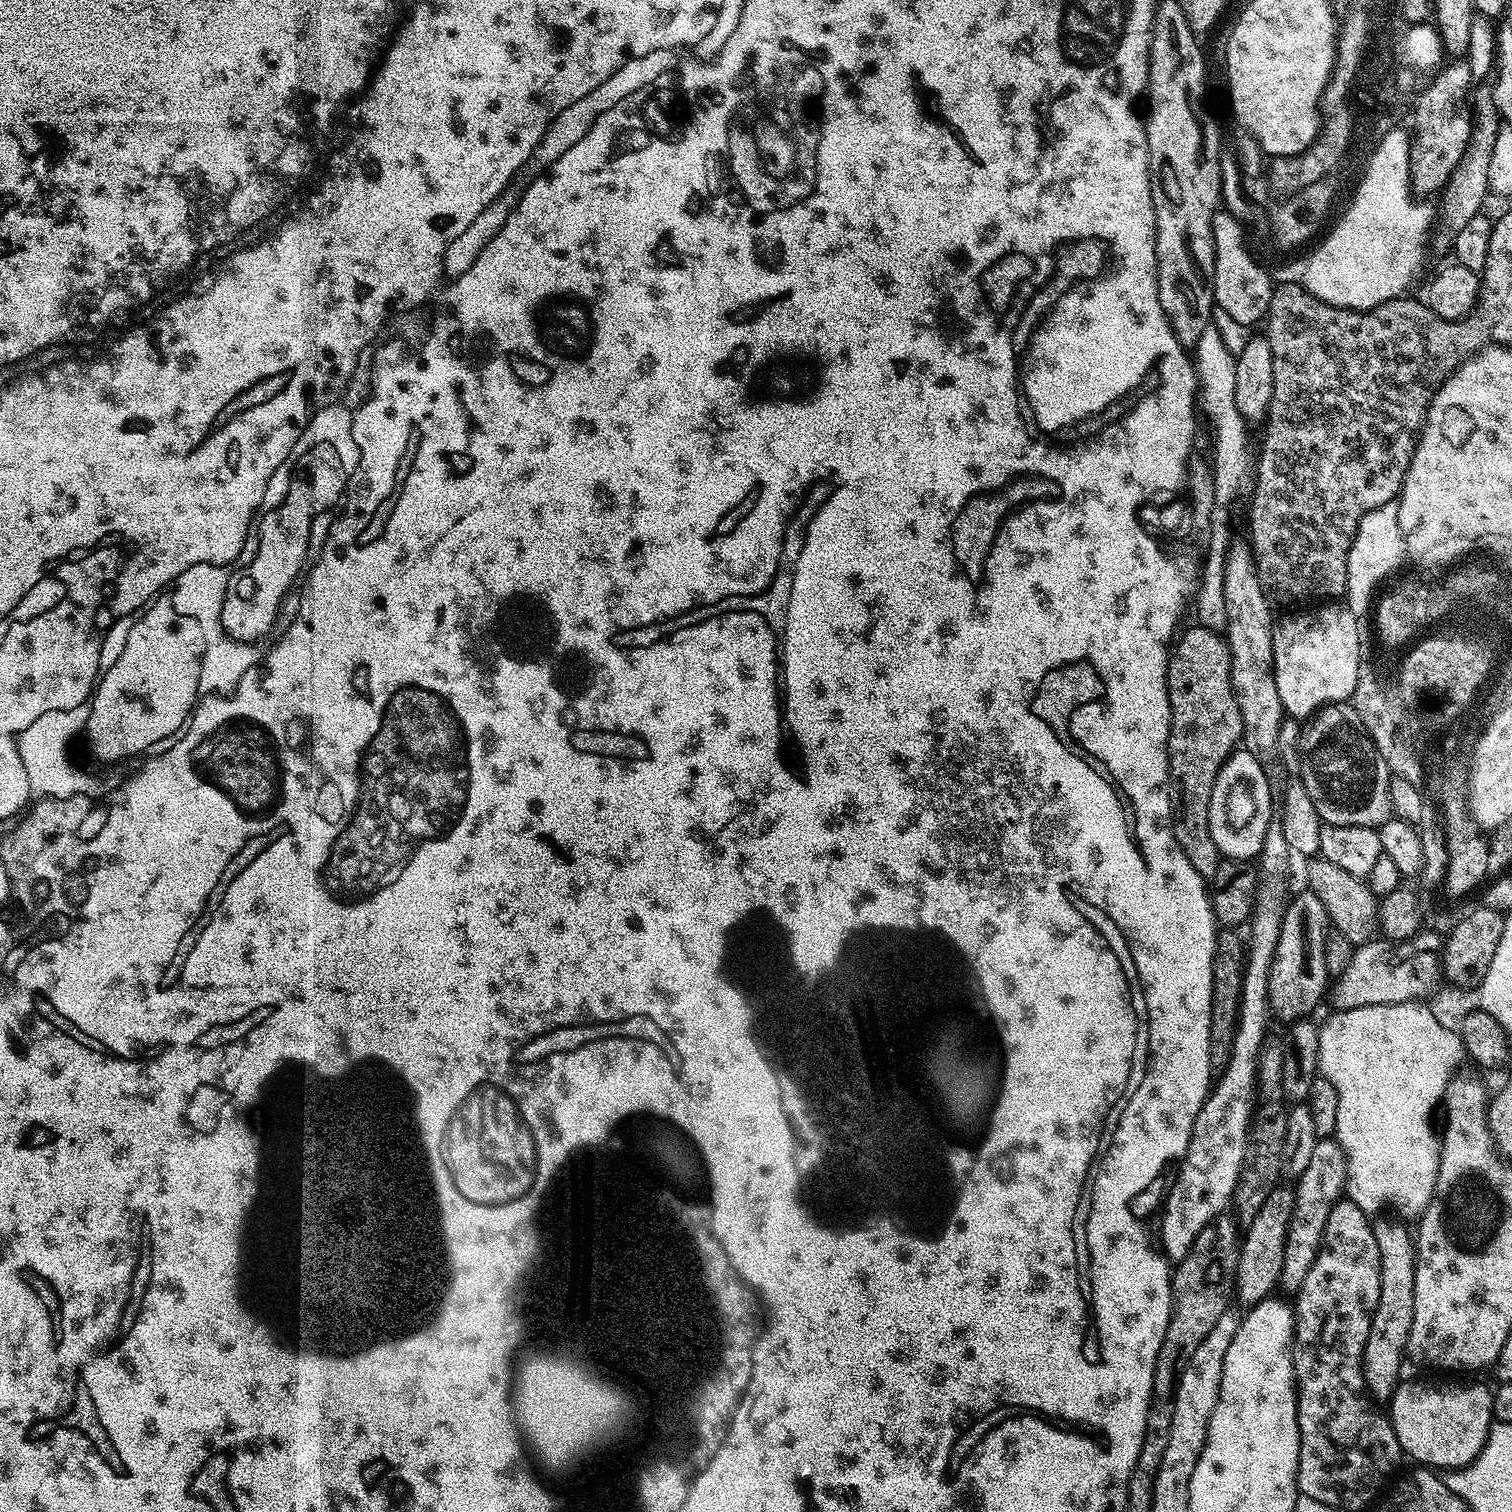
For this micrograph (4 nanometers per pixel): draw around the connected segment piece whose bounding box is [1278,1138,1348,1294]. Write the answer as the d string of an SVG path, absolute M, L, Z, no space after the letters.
M1334 1138L1317 1139L1314 1150L1310 1153L1310 1166L1302 1170L1294 1184L1294 1214L1290 1214L1290 1226L1286 1230L1286 1250L1282 1250L1282 1274L1278 1285L1281 1293L1284 1291L1295 1294L1299 1292L1302 1282L1306 1282L1306 1274L1310 1274L1314 1258L1318 1258L1330 1210L1345 1195L1347 1182L1348 1163L1342 1146Z

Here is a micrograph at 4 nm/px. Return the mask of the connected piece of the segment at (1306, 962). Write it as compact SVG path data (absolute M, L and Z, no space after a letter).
M1301 890L1293 900L1287 901L1278 934L1278 946L1274 950L1274 958L1268 975L1268 1007L1275 1019L1277 1016L1278 1019L1284 1020L1283 1022L1291 1022L1311 1017L1313 1015L1311 1012L1319 1006L1320 999L1323 996L1325 999L1326 989L1330 984L1330 977L1326 970L1326 946L1324 945L1329 927L1326 906L1318 902L1318 894Z

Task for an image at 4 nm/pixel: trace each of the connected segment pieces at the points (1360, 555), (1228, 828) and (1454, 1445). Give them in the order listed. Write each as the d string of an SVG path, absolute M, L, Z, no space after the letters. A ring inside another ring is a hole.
M1396 504L1382 506L1378 510L1370 510L1362 518L1356 531L1356 539L1352 541L1348 551L1348 590L1346 593L1346 607L1357 618L1369 615L1370 605L1373 603L1372 591L1406 560L1404 550L1404 535L1398 526L1398 510ZM1368 603L1369 608L1368 608Z
M1236 750L1225 760L1224 765L1218 770L1218 778L1214 782L1210 798L1210 834L1214 838L1214 846L1218 846L1221 857L1245 862L1259 857L1266 830L1274 819L1274 796L1272 800L1271 787L1273 788L1273 785L1268 776L1262 774L1262 766L1258 766L1258 758L1254 758L1254 754Z
M1405 1379L1391 1398L1390 1419L1394 1426L1394 1434L1398 1434L1400 1451L1405 1457L1417 1460L1417 1465L1427 1466L1432 1470L1451 1470L1465 1468L1472 1464L1474 1458L1482 1450L1493 1426L1492 1388L1484 1384L1455 1384L1452 1380L1440 1380L1435 1384L1432 1380Z

